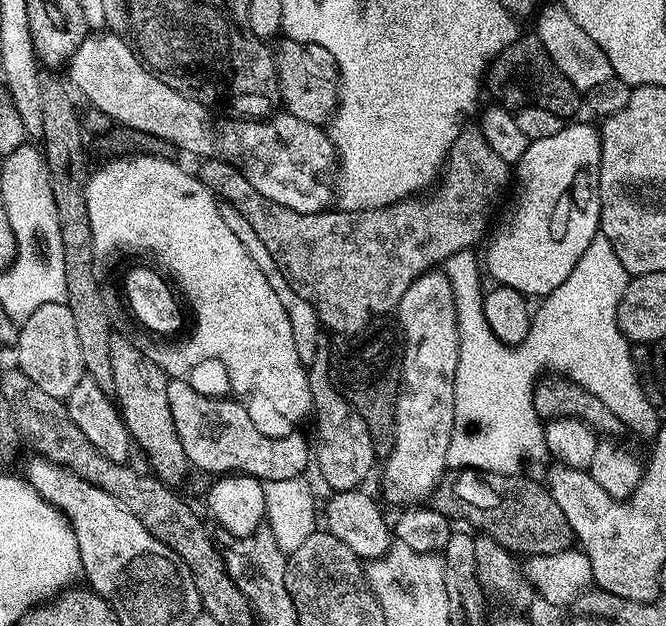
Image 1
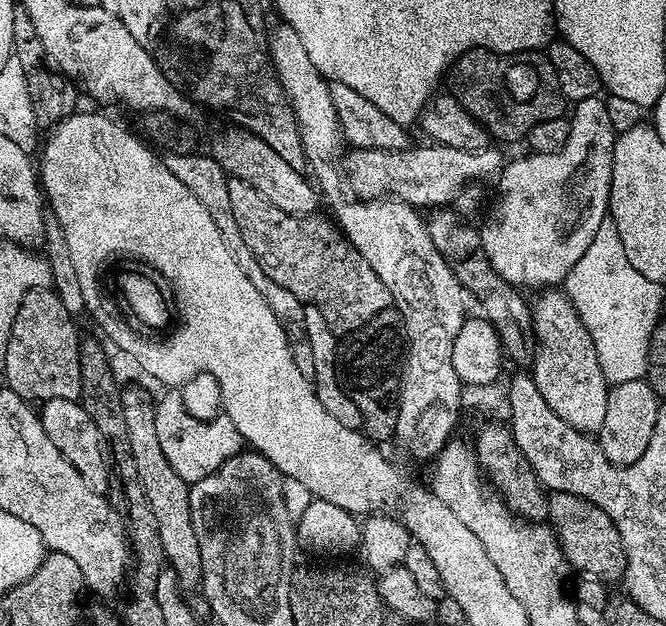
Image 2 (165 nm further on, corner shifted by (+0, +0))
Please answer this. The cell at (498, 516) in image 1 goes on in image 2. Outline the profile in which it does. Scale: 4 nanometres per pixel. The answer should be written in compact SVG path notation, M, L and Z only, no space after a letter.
M549 491L547 493L546 520L558 538L562 554L573 573L581 572L584 578L601 580L605 586L623 581L626 570L626 550L618 526L610 522L610 514L578 494Z

